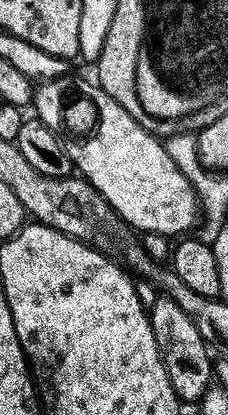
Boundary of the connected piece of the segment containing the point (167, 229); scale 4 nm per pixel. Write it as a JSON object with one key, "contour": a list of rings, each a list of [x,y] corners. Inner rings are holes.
{"contour":[[[76,76],[45,81],[34,93],[35,116],[64,142],[75,172],[96,188],[109,210],[115,216],[117,213],[130,228],[137,229],[140,233],[157,233],[160,237],[176,237],[175,239],[191,234],[188,232],[197,224],[196,229],[202,221],[200,199],[186,175],[167,154],[165,142],[147,133],[98,84],[83,81]]]}

